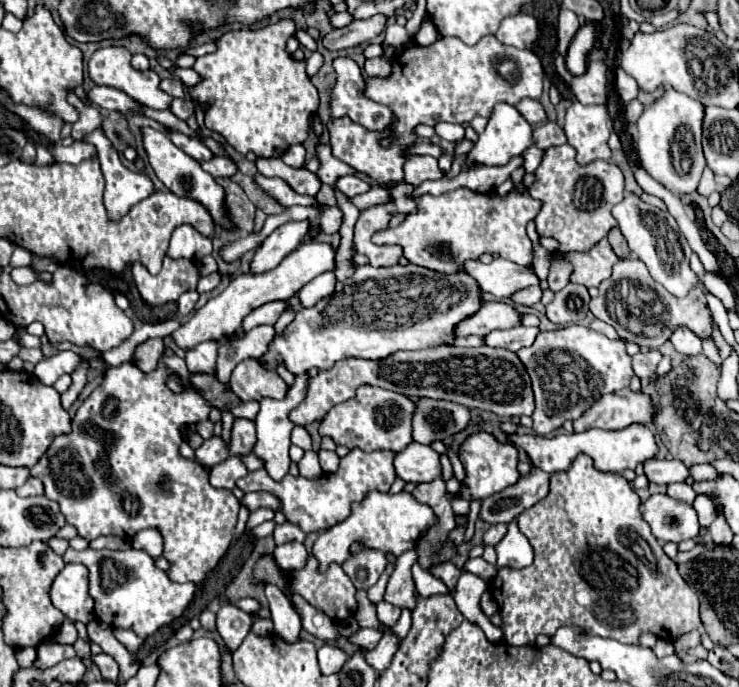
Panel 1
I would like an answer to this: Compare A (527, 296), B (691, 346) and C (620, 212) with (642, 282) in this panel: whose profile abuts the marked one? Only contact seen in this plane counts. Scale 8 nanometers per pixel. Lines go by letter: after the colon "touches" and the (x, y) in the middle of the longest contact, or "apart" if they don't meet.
A: apart
B: touches (688, 328)
C: touches (659, 282)

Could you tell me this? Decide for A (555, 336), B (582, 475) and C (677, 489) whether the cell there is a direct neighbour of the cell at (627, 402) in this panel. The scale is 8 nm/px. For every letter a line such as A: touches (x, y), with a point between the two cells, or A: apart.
A: touches (598, 401)
B: apart
C: apart

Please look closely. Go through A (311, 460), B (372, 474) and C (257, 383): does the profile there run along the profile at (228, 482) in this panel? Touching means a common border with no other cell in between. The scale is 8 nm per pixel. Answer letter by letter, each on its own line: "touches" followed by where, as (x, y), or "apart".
A: apart
B: touches (240, 478)
C: apart

